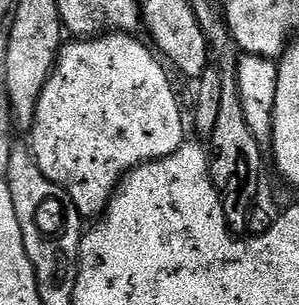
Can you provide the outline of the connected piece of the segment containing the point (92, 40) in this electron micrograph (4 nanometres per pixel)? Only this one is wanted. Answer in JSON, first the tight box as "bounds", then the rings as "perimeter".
{"bounds":[28,33,187,219],"perimeter":[[[104,33],[67,40],[58,50],[58,59],[42,89],[34,124],[28,133],[28,145],[40,171],[67,193],[83,219],[105,214],[118,182],[130,170],[167,157],[187,140],[186,129],[182,126],[182,109],[178,106],[174,85],[166,74],[167,66],[145,40],[137,41],[136,38],[128,33]]]}

